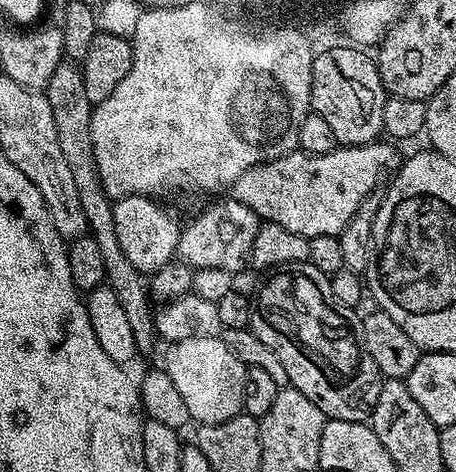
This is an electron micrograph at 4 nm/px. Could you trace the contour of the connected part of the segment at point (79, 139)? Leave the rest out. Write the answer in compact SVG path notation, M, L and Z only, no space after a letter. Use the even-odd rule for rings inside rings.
M73 63L61 64L55 71L55 75L51 75L51 79L45 84L43 92L47 103L51 103L51 115L55 115L55 135L59 135L59 148L63 151L63 163L67 163L71 176L75 178L75 187L79 187L79 207L83 207L83 217L88 236L93 237L95 243L99 243L99 251L103 251L106 282L109 288L115 291L115 295L119 295L119 304L123 307L123 312L127 314L127 319L131 323L131 331L135 334L137 352L144 355L144 353L151 352L153 344L158 344L159 341L157 328L153 322L155 309L151 304L151 294L146 278L129 262L127 255L123 252L123 247L119 247L119 238L115 232L115 219L113 218L113 201L103 191L101 180L97 174L95 151L91 139L91 115L94 105L87 99L87 91L83 91L83 75L80 68Z

